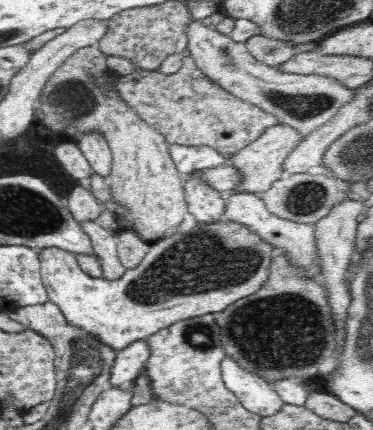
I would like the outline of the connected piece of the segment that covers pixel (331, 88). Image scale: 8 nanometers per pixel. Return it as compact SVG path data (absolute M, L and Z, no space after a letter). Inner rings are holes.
M191 21L185 30L190 57L205 76L235 97L249 101L275 116L280 124L297 128L303 138L330 121L343 105L355 99L356 88L347 87L331 77L313 73L285 73L261 63L249 54L245 42L235 42L215 28L207 27L202 21Z

